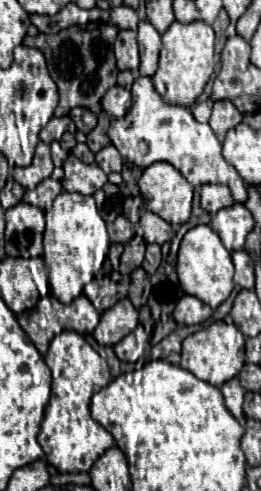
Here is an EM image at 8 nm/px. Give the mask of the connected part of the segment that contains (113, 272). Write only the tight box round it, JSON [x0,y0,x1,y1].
[84,243,130,313]

